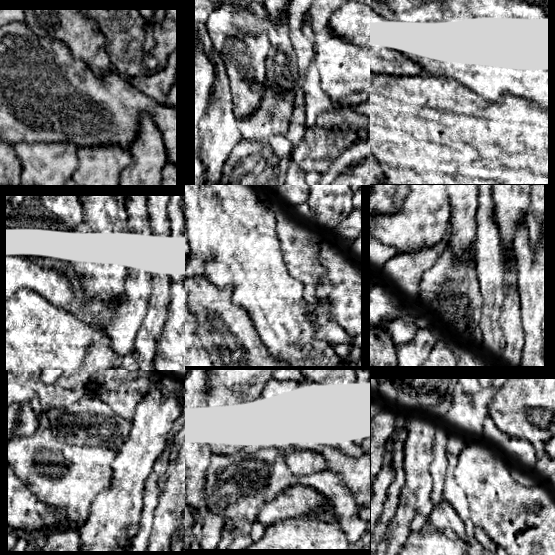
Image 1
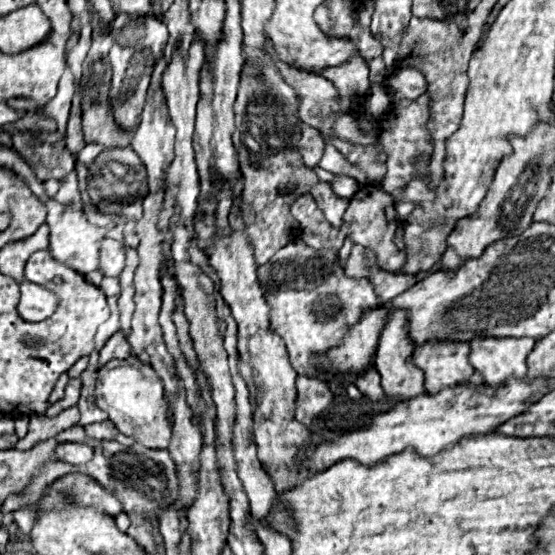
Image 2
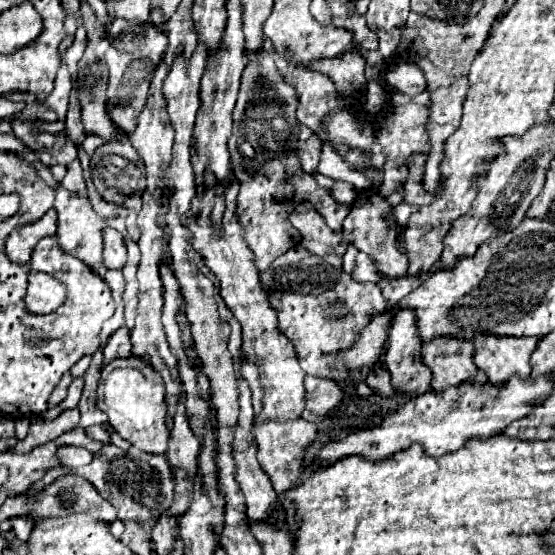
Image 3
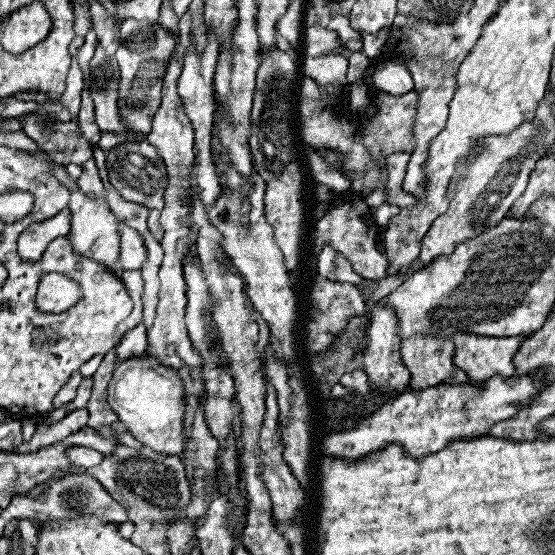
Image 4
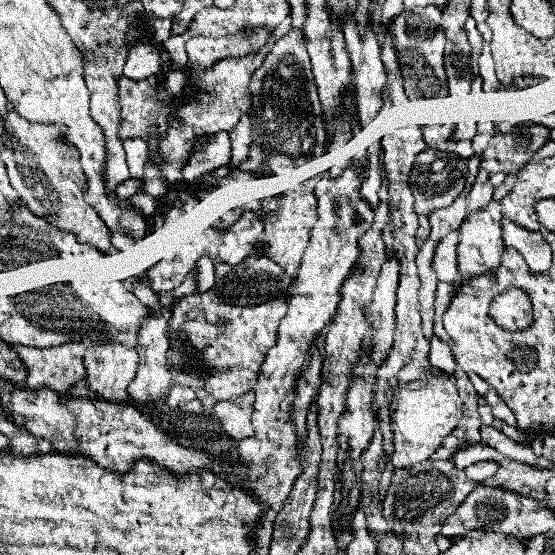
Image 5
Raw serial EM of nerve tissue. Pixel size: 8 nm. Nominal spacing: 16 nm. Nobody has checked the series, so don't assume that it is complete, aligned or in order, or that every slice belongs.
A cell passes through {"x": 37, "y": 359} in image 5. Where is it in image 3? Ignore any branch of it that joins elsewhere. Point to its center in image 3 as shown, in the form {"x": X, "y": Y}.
{"x": 499, "y": 357}

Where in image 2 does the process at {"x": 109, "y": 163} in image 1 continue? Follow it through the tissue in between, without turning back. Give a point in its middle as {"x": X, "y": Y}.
{"x": 445, "y": 362}

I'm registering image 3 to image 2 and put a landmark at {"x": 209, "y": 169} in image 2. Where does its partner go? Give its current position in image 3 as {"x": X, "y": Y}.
{"x": 204, "y": 173}

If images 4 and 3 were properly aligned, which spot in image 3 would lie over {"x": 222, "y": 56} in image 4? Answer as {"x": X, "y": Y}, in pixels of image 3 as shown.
{"x": 210, "y": 56}

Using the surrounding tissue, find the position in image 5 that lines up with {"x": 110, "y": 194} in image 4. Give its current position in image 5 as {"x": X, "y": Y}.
{"x": 463, "y": 201}

